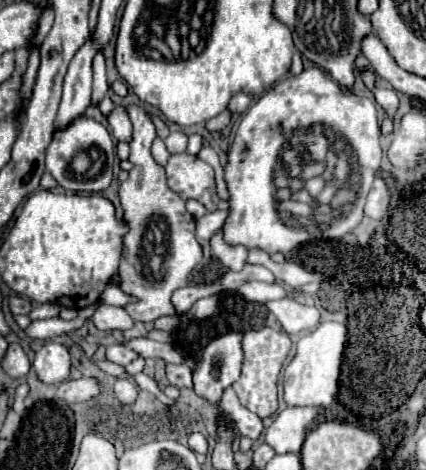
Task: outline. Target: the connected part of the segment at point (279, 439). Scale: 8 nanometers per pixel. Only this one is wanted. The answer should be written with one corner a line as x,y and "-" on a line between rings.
292,407
276,413
264,431
264,441
276,453
300,453
306,429
318,413
318,407

